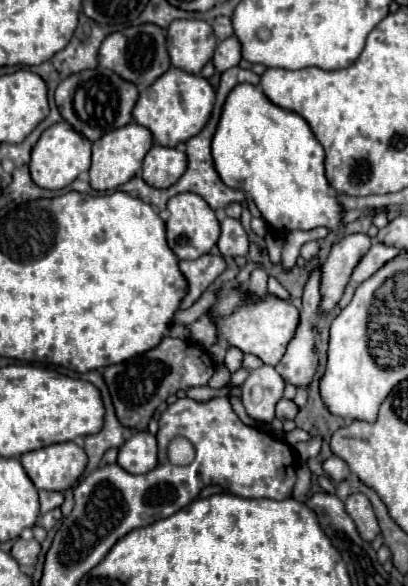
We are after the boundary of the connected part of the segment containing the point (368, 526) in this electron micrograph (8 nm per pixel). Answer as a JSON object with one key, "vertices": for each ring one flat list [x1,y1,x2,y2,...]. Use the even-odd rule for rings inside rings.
{"vertices":[[354,493,346,499,346,511,348,515,354,519,356,527,358,527,358,533,362,535,362,539,366,541,372,541,380,529,378,529,378,519,374,515,374,509,368,501,366,495,362,493]]}

